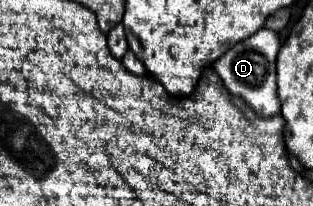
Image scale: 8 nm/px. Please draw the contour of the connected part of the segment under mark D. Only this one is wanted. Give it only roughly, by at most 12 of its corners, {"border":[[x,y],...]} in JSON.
{"border":[[260,28],[214,62],[258,116],[280,112],[278,34]]}

